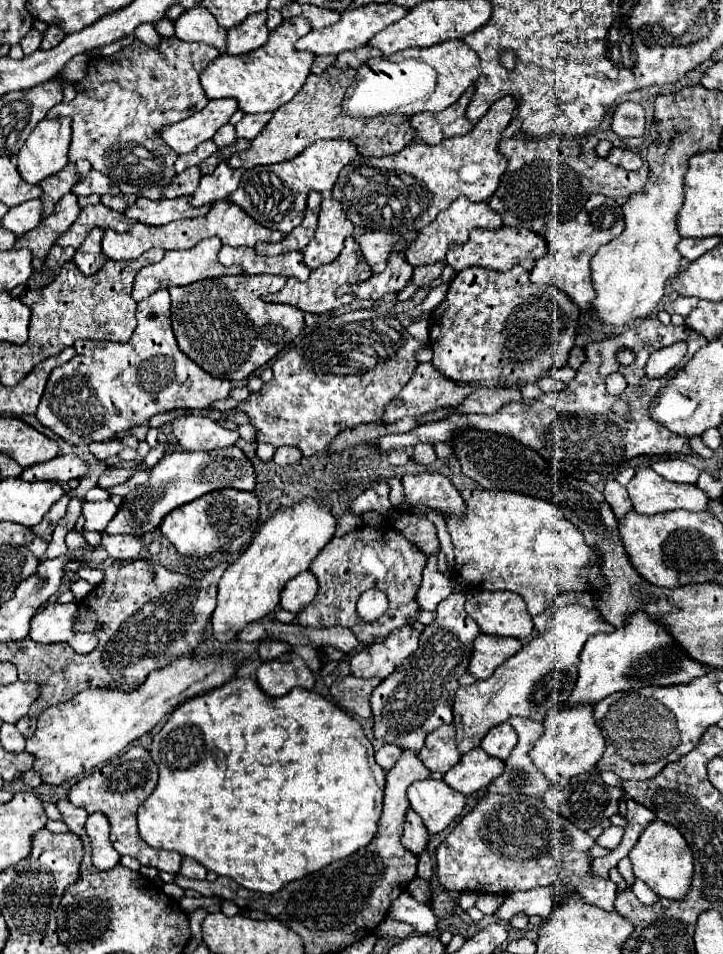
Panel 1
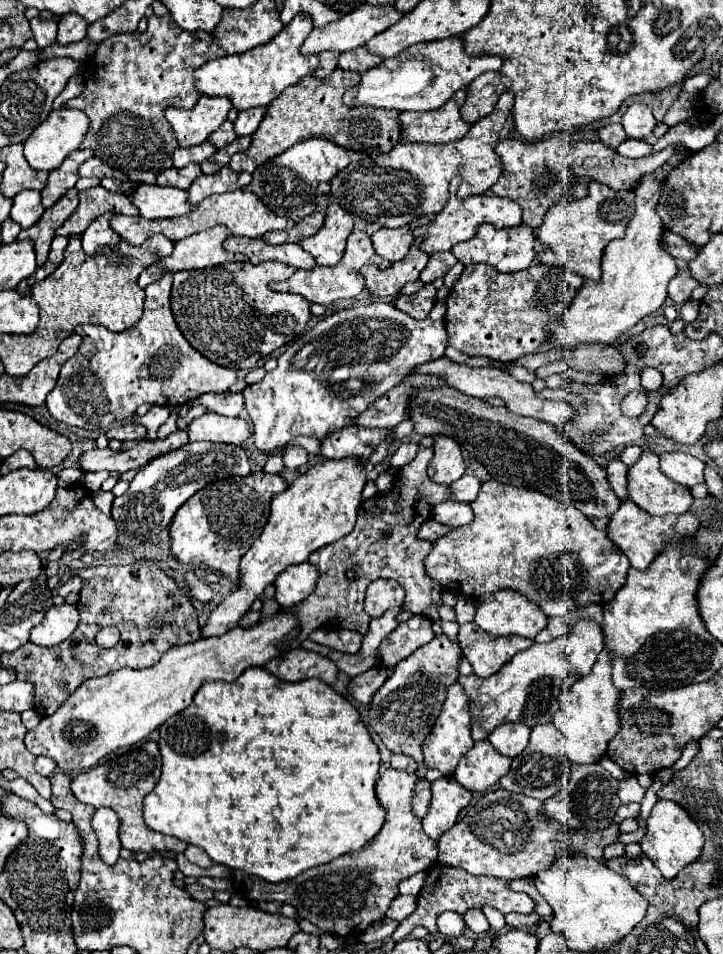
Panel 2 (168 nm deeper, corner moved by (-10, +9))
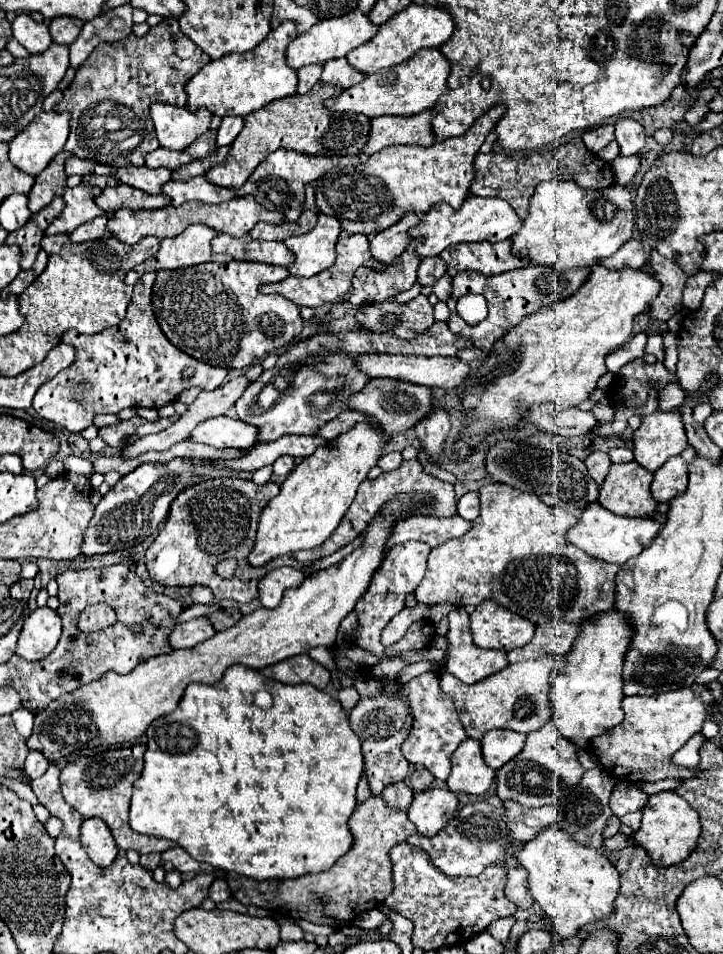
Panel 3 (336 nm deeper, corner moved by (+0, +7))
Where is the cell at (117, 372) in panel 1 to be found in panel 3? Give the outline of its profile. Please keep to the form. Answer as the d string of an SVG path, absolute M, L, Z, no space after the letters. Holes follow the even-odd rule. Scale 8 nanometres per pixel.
M149 271L135 283L133 297L129 303L129 319L123 319L115 327L103 329L97 335L81 335L75 329L71 329L63 335L63 343L69 343L75 347L75 363L71 367L63 369L61 373L57 373L51 381L47 381L47 385L43 385L43 389L39 389L39 393L35 393L33 409L43 419L59 423L71 433L81 433L85 427L93 425L93 417L99 413L119 413L125 407L137 407L137 405L159 409L159 407L171 403L181 391L185 391L189 387L201 387L205 391L211 391L211 389L217 389L219 385L223 385L223 381L227 377L227 369L213 369L211 365L203 365L201 361L189 357L181 349L175 349L175 345L171 345L171 341L167 341L167 337L163 337L163 331L159 329L159 323L155 321L155 315L151 311L153 281L155 281L155 271ZM191 365L197 369L197 373L191 379L183 379L183 375L181 375L183 369L187 369Z

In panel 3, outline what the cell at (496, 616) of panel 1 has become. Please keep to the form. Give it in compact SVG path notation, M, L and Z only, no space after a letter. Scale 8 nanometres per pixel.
M483 601L471 615L471 631L477 647L511 651L531 641L535 625L495 601Z

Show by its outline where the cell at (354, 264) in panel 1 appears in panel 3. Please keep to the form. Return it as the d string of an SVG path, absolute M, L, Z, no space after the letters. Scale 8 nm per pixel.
M347 235L347 237L341 237L337 241L337 261L335 261L333 267L321 271L319 275L315 275L311 279L303 279L303 277L293 277L291 275L285 281L261 285L261 291L263 293L279 293L279 295L287 297L289 301L293 301L295 305L299 305L299 307L321 307L325 303L339 301L351 289L351 279L353 279L353 273L355 273L357 267L369 267L369 269L375 269L375 271L383 271L387 265L379 263L371 255L369 241L367 241L365 235Z

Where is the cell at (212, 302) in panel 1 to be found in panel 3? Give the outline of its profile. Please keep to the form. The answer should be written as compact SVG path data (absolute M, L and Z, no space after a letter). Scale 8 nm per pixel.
M239 261L157 271L151 295L153 313L165 337L187 355L213 367L245 369L271 351L287 347L303 331L303 319L295 303L259 291L259 285L283 281L287 275L285 267Z

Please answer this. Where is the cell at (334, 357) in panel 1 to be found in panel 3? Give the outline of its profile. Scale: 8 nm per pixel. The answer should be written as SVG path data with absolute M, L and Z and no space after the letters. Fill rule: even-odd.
M435 323L429 331L417 335L411 341L397 339L393 335L369 333L365 329L347 329L341 333L319 333L307 341L299 341L289 351L285 351L277 365L269 371L263 371L261 379L249 385L249 389L235 403L237 415L241 421L259 427L259 441L275 441L283 435L315 435L327 421L337 417L347 409L347 399L361 391L369 381L365 373L355 369L355 355L359 353L401 353L401 355L443 355L457 357L461 349L471 349L471 341L463 341L455 337L447 323ZM277 379L287 379L287 387L283 389L283 397L263 415L253 415L253 405L257 403L257 395L269 383Z

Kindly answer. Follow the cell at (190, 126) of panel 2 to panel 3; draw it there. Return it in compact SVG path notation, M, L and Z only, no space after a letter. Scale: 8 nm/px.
M153 103L151 119L159 145L165 149L183 151L209 129L211 113L207 109L199 109L193 113L187 107Z

